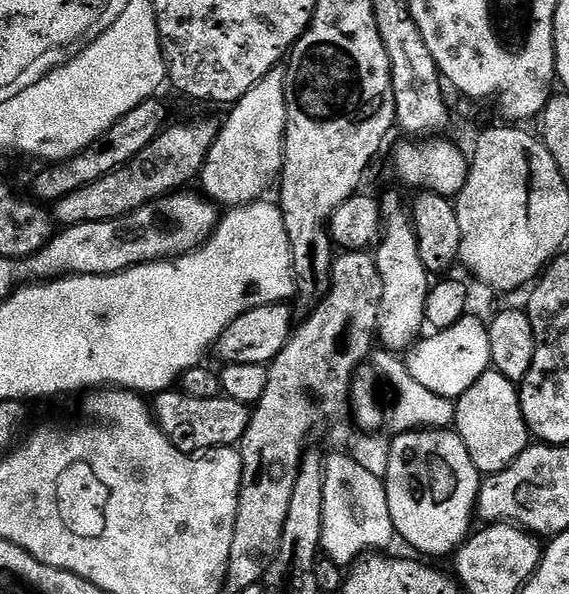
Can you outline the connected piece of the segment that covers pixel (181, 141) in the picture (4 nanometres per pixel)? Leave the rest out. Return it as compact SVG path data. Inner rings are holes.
M198 119L194 127L167 126L156 137L156 141L152 141L144 153L132 157L130 163L108 173L108 177L100 177L100 181L92 181L92 185L84 185L84 189L76 189L76 193L68 193L53 204L55 224L71 227L84 225L88 221L119 219L152 201L189 188L186 186L202 174L202 167L218 136L219 126L219 120L214 119Z

